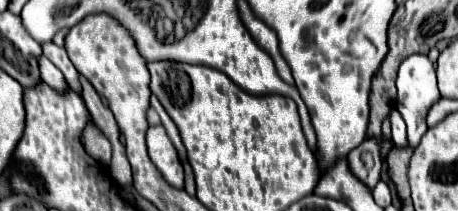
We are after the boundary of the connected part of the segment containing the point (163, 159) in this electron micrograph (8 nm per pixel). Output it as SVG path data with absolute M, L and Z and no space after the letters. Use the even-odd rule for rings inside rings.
M149 126L146 131L146 145L148 155L163 174L163 178L173 188L183 188L183 166L177 158L177 150L171 144L169 136L165 134L163 126Z

